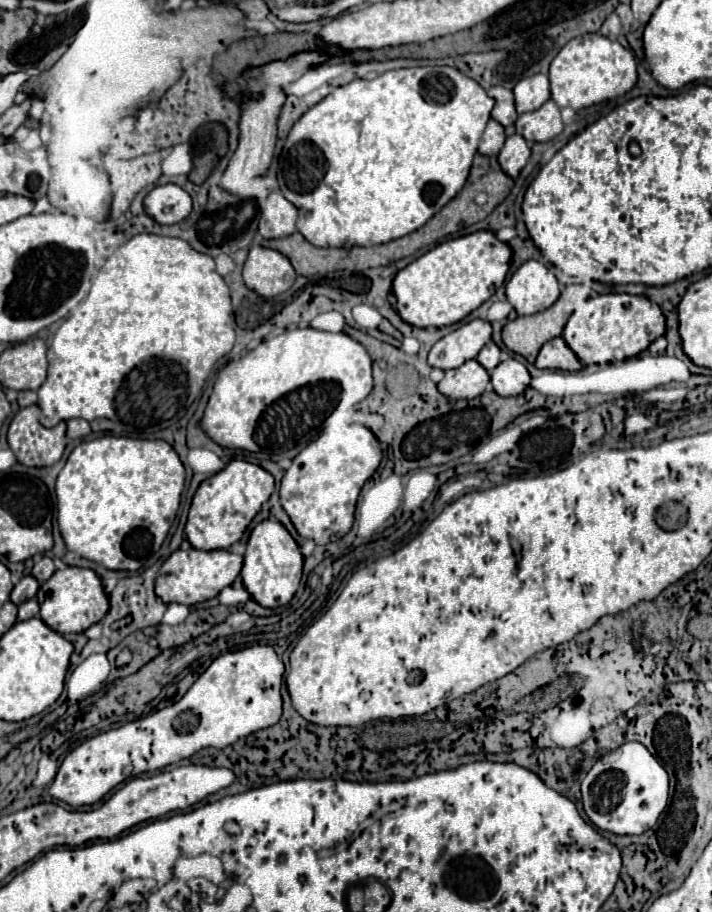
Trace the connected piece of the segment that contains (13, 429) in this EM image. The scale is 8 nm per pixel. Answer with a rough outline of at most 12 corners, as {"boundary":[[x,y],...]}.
{"boundary":[[39,406],[9,424],[9,448],[23,466],[53,466],[67,422],[45,428]]}

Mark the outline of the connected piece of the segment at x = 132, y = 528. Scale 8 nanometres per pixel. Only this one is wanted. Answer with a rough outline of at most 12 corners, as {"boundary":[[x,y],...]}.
{"boundary":[[163,440],[81,442],[57,476],[65,548],[139,570],[185,468]]}

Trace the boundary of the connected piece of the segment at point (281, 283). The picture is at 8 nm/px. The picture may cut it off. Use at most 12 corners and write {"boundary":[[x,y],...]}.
{"boundary":[[253,246],[243,280],[259,296],[287,292],[297,274],[277,250]]}

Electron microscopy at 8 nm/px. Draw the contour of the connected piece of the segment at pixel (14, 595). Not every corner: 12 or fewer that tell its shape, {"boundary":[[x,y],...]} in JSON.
{"boundary":[[23,576],[9,600],[19,606],[39,590],[33,576]]}

